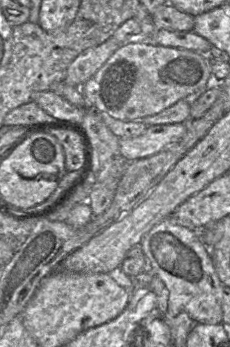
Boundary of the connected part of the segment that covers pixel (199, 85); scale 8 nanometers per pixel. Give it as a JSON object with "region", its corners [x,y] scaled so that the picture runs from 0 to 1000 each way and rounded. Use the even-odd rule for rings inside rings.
{"region":[[[639,112],[535,124],[348,254],[391,308],[574,349],[674,331],[926,239],[909,161],[870,150],[665,127]]]}

